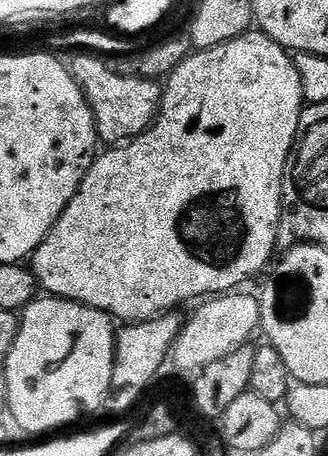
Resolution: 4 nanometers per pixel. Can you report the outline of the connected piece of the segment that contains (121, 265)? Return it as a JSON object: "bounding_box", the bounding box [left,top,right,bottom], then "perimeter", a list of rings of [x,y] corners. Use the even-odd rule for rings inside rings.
{"bounding_box":[30,32,305,324],"perimeter":[[[249,32],[226,44],[218,44],[209,50],[196,50],[189,54],[187,60],[178,64],[176,71],[168,75],[162,90],[160,110],[151,126],[142,131],[140,137],[130,138],[123,144],[105,149],[108,151],[101,158],[100,155],[93,157],[92,167],[86,172],[74,200],[70,200],[70,204],[64,209],[44,243],[32,254],[30,269],[36,278],[37,287],[45,295],[65,298],[101,310],[117,323],[131,324],[159,318],[161,314],[180,308],[176,306],[190,301],[191,298],[204,300],[209,296],[227,295],[243,287],[240,285],[247,278],[260,273],[263,275],[278,250],[280,215],[285,211],[284,180],[288,172],[288,163],[294,153],[300,115],[303,114],[305,105],[302,80],[298,76],[293,55],[274,40],[270,40],[270,36]]]}

